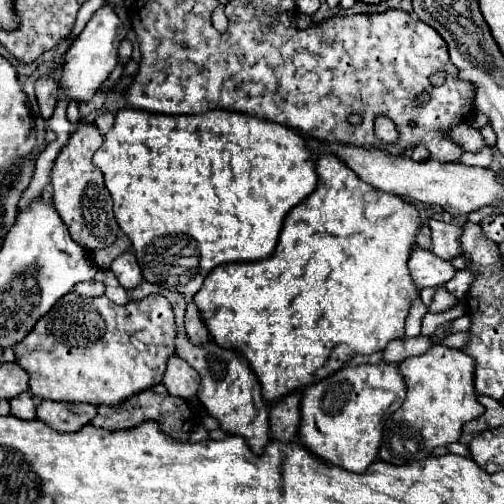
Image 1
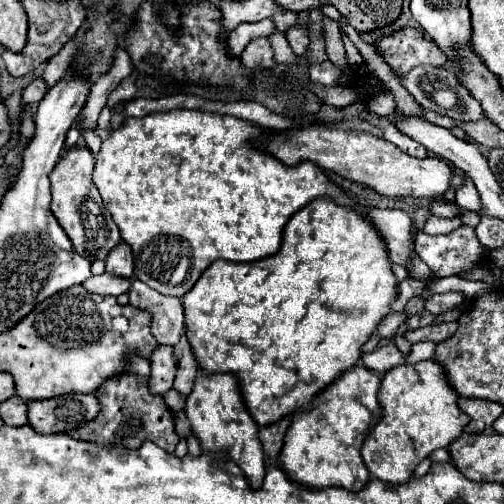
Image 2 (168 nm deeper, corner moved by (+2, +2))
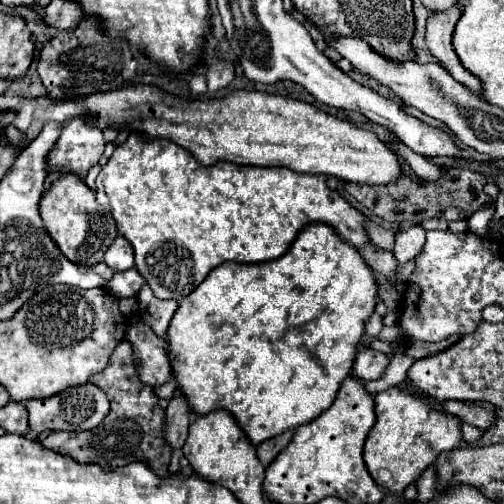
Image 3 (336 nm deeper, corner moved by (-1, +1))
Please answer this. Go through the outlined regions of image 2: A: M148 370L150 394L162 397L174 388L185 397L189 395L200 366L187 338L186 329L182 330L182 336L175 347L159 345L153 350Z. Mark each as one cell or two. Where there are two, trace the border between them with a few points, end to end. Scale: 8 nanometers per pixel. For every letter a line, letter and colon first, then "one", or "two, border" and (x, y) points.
A: two, border (174, 347), (173, 352), (178, 363), (178, 369), (173, 380), (173, 387)

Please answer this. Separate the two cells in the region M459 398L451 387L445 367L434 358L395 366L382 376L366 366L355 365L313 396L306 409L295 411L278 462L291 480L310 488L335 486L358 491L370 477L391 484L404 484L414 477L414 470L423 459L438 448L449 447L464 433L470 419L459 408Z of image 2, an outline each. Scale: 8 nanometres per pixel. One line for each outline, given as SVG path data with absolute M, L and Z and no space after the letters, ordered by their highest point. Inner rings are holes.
M434 358L395 366L381 377L378 400L384 411L383 418L366 436L361 455L370 477L404 484L414 477L414 470L423 459L459 438L470 419L459 408L460 395L451 387L445 367Z
M355 365L313 396L306 409L295 411L278 458L291 480L310 488L335 486L350 491L367 484L370 473L361 451L366 436L383 418L378 400L381 382L378 373Z

